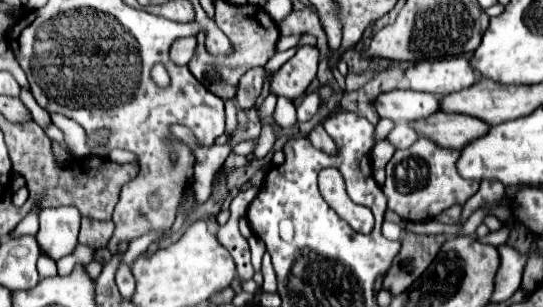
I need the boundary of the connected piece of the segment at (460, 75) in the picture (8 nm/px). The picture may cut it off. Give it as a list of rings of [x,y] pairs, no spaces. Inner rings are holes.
[[[462,55],[416,61],[405,71],[405,77],[409,81],[409,89],[433,95],[449,95],[467,89],[479,79],[471,69],[469,59]]]

